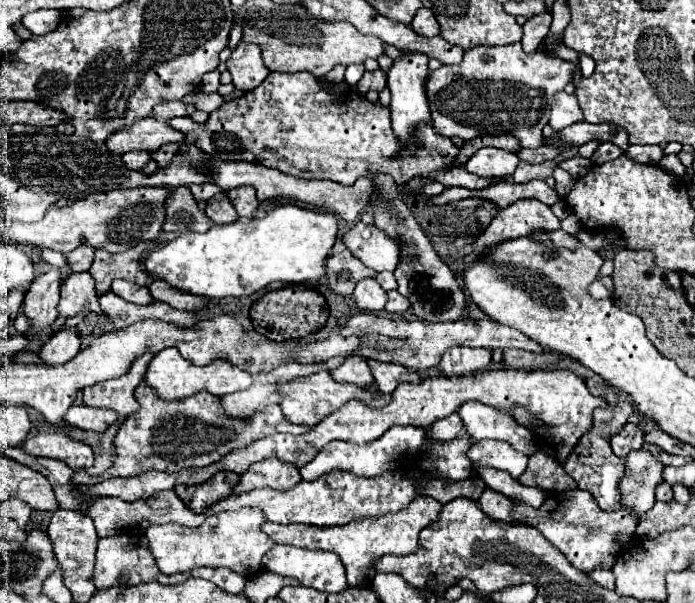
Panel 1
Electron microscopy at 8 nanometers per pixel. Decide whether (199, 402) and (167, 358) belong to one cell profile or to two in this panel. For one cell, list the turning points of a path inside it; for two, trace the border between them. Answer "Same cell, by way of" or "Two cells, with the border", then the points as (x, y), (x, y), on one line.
Two cells, with the border (143, 382), (146, 382), (147, 386), (155, 389), (155, 394), (158, 394), (159, 398), (166, 401), (185, 399), (200, 391), (207, 391), (220, 398)

